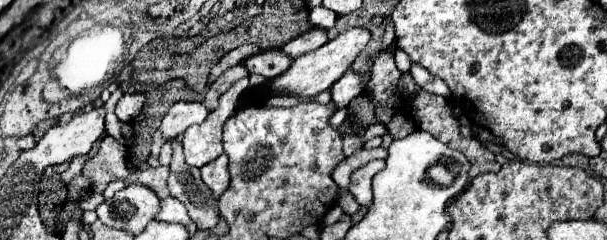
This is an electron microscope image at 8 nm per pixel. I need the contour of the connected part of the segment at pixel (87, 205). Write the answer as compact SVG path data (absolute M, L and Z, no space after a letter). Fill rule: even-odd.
M85 194L81 200L79 200L79 206L81 210L97 210L97 206L105 202L103 194Z

